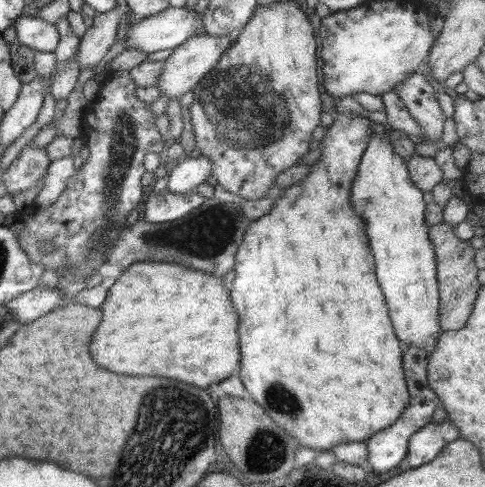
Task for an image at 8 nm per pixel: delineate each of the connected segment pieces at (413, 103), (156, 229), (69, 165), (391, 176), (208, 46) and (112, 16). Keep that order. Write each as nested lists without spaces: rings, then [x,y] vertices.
[[[418,71],[411,74],[402,83],[395,85],[392,91],[401,99],[407,112],[419,125],[426,141],[439,141],[443,121],[446,119],[439,109],[439,105],[433,95],[431,85]]]
[[[215,197],[207,198],[197,208],[175,220],[155,224],[136,220],[132,225],[124,224],[124,230],[106,252],[105,263],[122,270],[143,261],[171,263],[201,270],[221,280],[235,264],[234,254],[249,222],[240,213],[236,201],[223,203]]]
[[[67,156],[50,161],[45,170],[44,186],[41,187],[35,201],[28,208],[39,207],[42,209],[51,204],[60,195],[66,180],[72,176],[74,170],[72,157]]]
[[[371,132],[361,155],[356,177],[352,182],[351,204],[357,216],[365,220],[371,252],[375,258],[377,284],[385,298],[385,305],[389,308],[388,315],[393,322],[393,330],[399,339],[402,352],[405,352],[407,347],[431,348],[433,342],[436,342],[436,333],[440,330],[436,263],[433,247],[428,239],[428,226],[424,221],[426,203],[421,195],[422,192],[411,182],[406,161],[393,152],[391,140]]]
[[[210,34],[191,35],[181,44],[178,44],[165,60],[161,67],[161,74],[157,76],[157,90],[159,95],[164,94],[167,98],[179,98],[192,90],[201,76],[205,76],[212,66],[220,59],[221,53],[229,48],[233,35],[211,36]]]
[[[117,6],[109,12],[95,14],[92,17],[92,25],[87,27],[79,38],[76,53],[73,55],[74,62],[80,70],[92,68],[107,54],[107,50],[116,38],[120,24],[127,8]]]

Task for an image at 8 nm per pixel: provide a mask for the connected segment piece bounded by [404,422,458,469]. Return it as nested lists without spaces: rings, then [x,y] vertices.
[[[427,423],[413,432],[407,441],[406,455],[404,456],[409,468],[417,468],[433,460],[445,442],[457,439],[458,432],[452,424]]]

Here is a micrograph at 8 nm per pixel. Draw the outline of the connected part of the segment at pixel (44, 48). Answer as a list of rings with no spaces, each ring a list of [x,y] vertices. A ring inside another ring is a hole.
[[[19,15],[14,20],[16,41],[33,51],[50,52],[58,43],[58,30],[42,18]]]

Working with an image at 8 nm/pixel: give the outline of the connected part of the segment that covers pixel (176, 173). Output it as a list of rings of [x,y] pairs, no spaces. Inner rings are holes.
[[[202,155],[180,158],[177,164],[167,171],[166,190],[171,194],[185,194],[194,191],[197,185],[209,178],[210,164]]]

